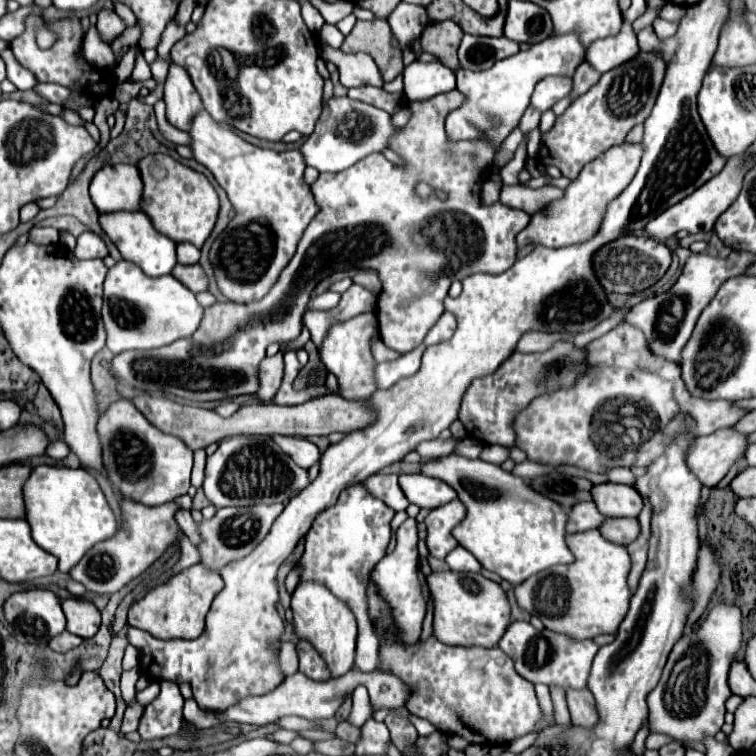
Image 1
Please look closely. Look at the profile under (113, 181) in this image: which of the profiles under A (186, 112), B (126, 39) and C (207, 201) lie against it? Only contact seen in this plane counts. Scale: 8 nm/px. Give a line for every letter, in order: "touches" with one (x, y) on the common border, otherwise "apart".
A: apart
B: apart
C: touches (143, 186)

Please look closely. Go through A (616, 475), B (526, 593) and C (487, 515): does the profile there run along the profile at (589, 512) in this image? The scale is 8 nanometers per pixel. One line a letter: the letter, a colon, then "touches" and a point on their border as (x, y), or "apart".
A: apart
B: touches (582, 531)
C: touches (566, 522)

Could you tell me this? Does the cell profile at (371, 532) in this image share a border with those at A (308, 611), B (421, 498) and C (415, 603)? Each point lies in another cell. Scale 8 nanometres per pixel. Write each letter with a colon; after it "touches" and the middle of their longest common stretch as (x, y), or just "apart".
A: touches (347, 606)
B: apart
C: touches (374, 567)

